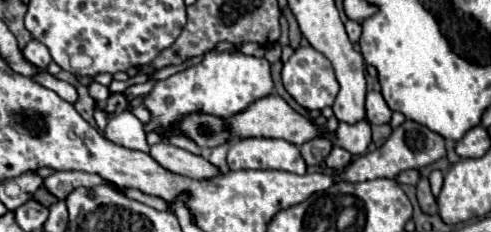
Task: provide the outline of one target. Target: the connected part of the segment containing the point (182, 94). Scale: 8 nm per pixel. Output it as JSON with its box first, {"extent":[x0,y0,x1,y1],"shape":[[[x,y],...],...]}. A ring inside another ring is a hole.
{"extent":[143,51,273,139],"shape":[[[209,51],[201,63],[187,67],[165,81],[157,81],[153,91],[143,97],[143,107],[151,113],[149,123],[145,123],[145,133],[155,131],[169,139],[183,133],[177,125],[187,115],[205,113],[219,119],[231,119],[233,115],[245,111],[251,103],[269,95],[273,95],[273,81],[267,59],[247,57],[241,51]]]}

